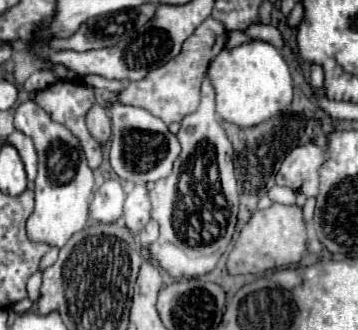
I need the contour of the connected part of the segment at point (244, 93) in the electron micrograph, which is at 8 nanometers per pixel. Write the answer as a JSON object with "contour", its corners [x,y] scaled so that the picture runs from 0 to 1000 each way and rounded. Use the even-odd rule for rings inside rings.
{"contour":[[[707,124],[707,130],[684,130],[673,142],[651,142],[651,148],[623,148],[584,197],[584,233],[595,245],[601,264],[601,300],[606,300],[606,342],[612,355],[623,355],[640,373],[656,373],[668,385],[712,385],[729,379],[735,367],[768,355],[768,342],[785,342],[791,330],[802,330],[802,318],[813,318],[818,306],[818,239],[813,239],[813,215],[791,179],[791,167],[751,130],[740,124]]]}

